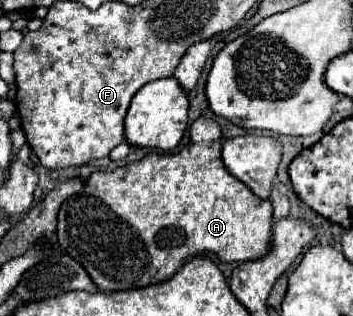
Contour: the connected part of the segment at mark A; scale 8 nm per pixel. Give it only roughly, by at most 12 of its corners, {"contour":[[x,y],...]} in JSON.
{"contour":[[197,118],[177,154],[93,172],[57,238],[99,290],[203,252],[269,254],[271,200]]}

